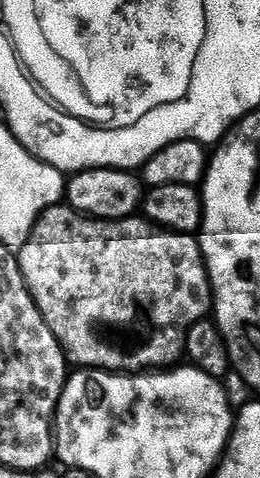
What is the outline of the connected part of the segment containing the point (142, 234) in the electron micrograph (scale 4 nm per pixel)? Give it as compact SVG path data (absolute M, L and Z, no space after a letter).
M67 206L47 208L18 255L36 305L56 331L67 355L86 368L131 374L175 365L179 361L176 359L185 355L188 331L214 308L212 283L199 239L169 232L139 215L125 220L97 220Z

